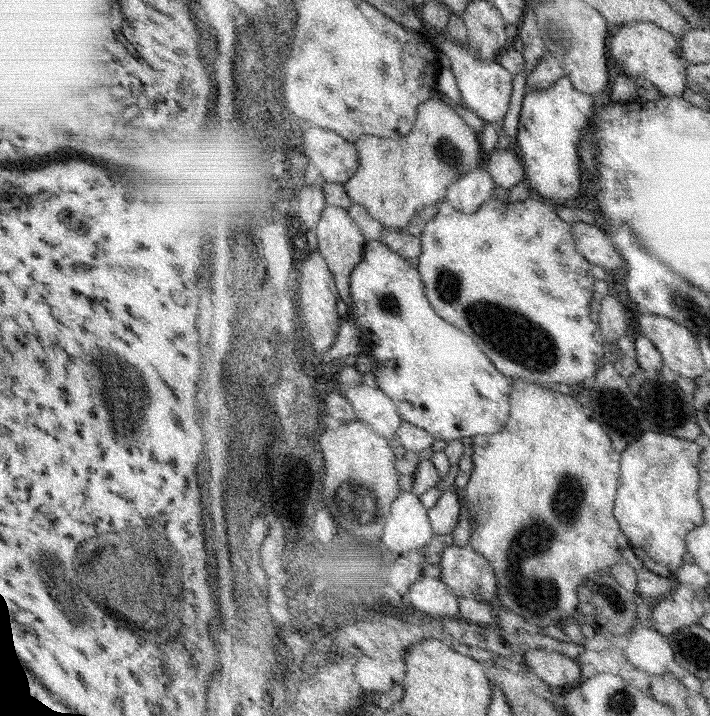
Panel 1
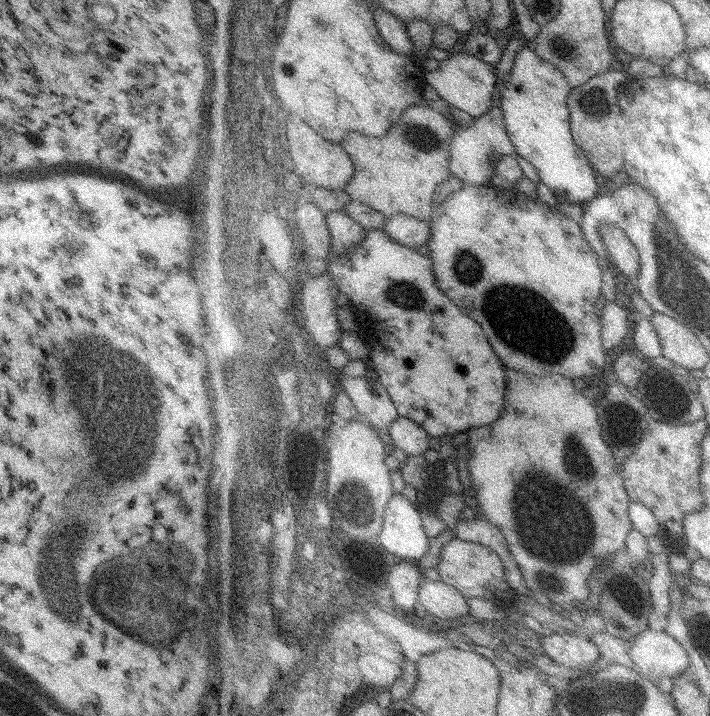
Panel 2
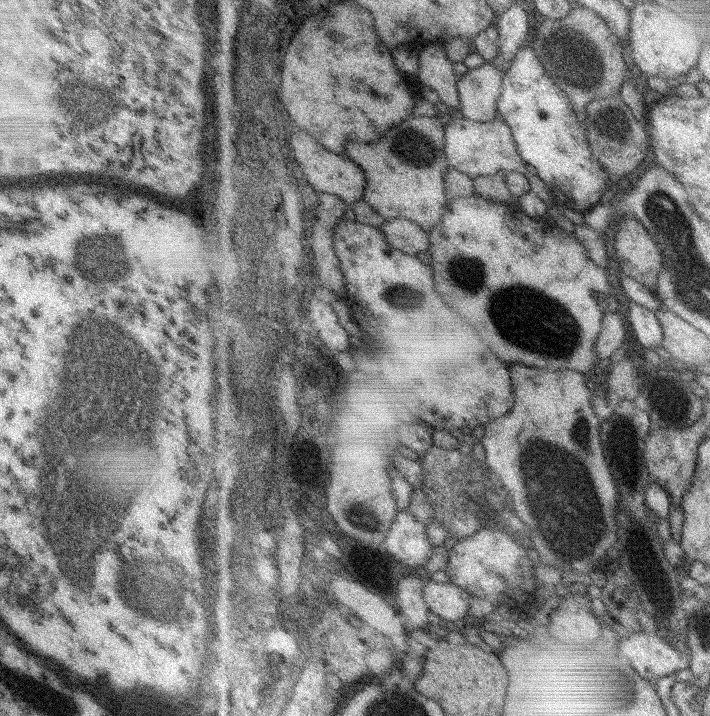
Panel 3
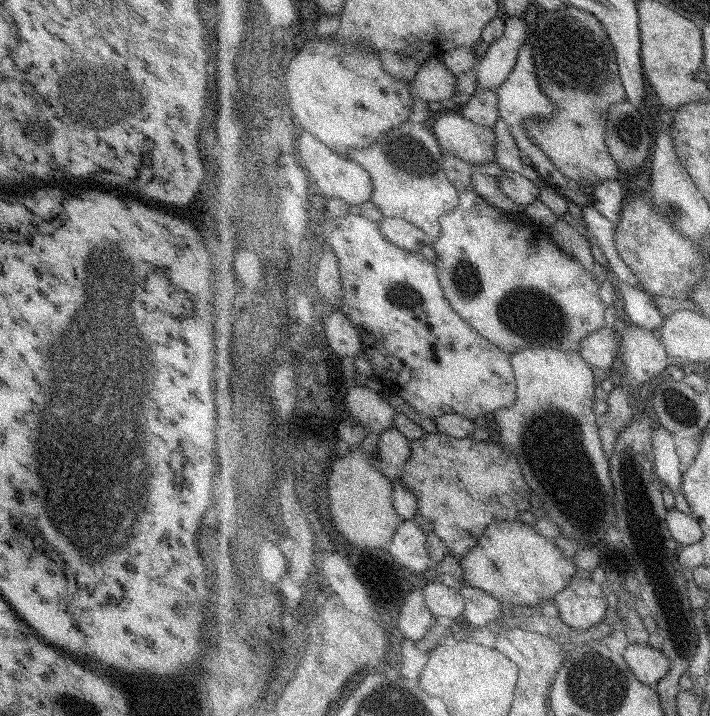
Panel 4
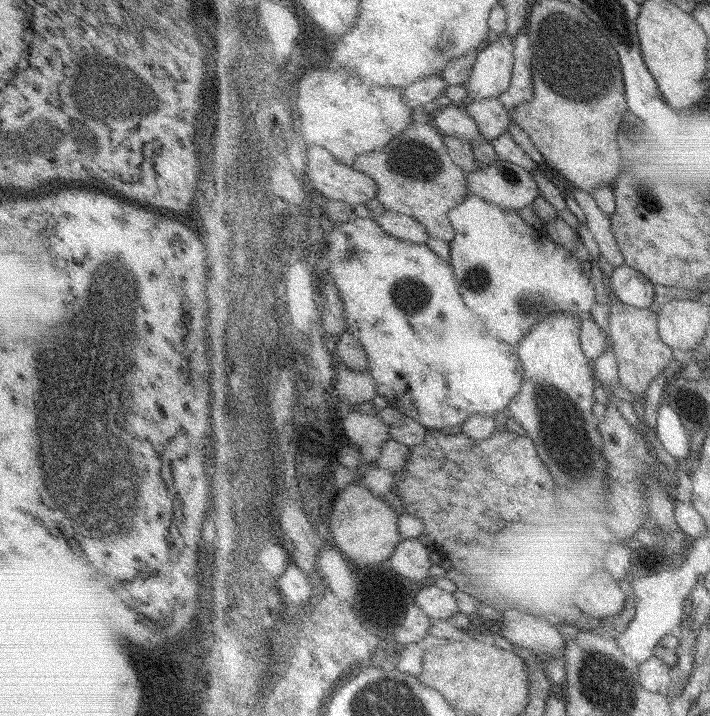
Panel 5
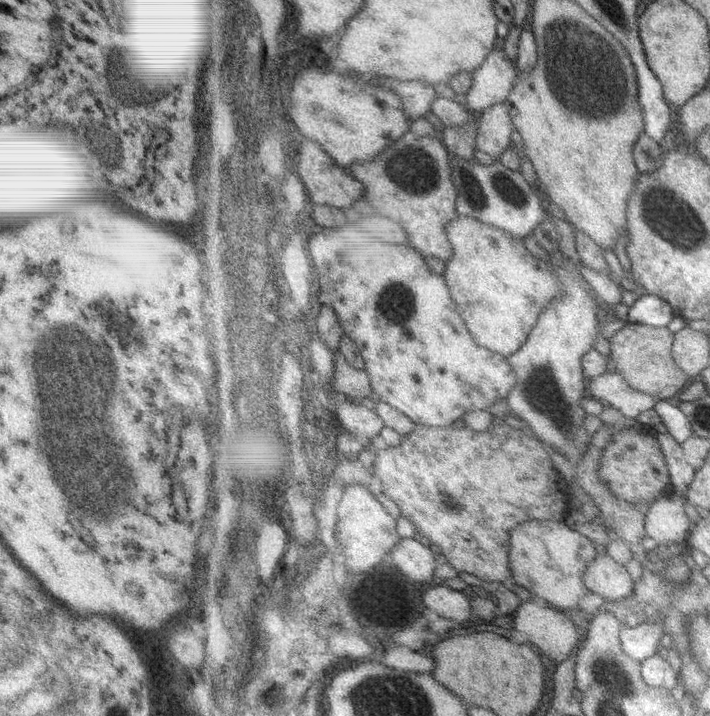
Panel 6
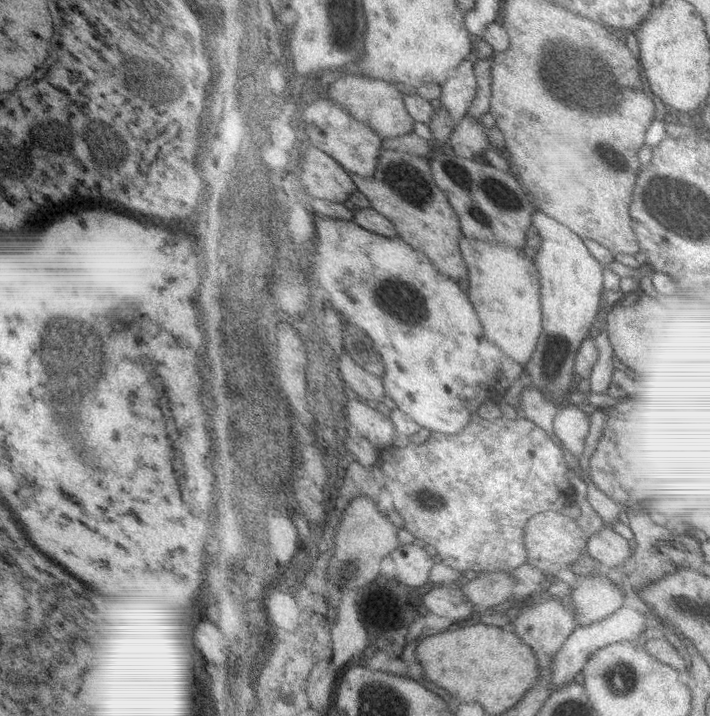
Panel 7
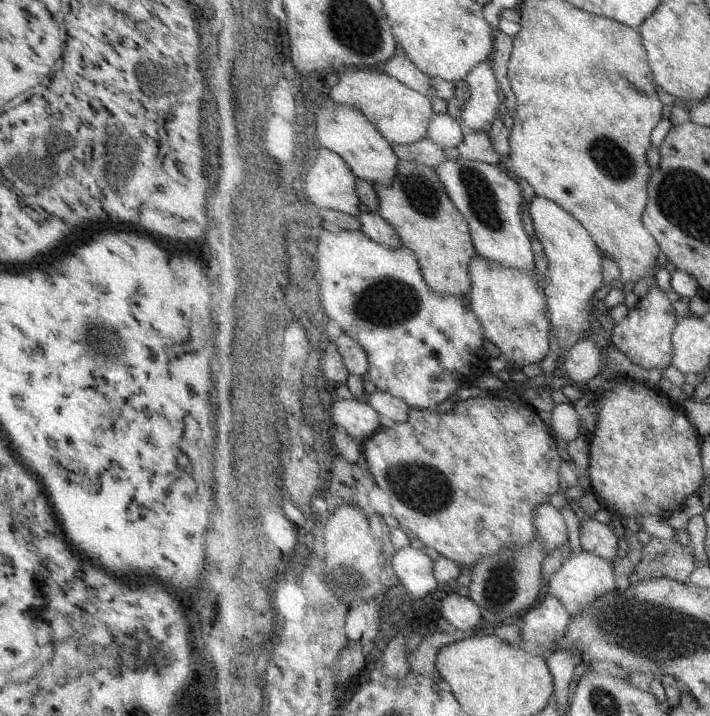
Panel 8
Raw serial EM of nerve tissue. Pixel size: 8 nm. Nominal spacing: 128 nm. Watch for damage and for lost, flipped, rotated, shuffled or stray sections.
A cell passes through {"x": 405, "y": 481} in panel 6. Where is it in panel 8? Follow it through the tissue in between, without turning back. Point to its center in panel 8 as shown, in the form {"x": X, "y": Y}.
{"x": 468, "y": 479}

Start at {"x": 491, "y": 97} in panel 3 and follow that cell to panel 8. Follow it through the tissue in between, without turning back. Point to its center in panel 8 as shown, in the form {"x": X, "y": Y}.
{"x": 477, "y": 146}

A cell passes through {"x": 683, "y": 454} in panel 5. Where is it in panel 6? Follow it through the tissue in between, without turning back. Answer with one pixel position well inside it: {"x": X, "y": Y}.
{"x": 673, "y": 417}

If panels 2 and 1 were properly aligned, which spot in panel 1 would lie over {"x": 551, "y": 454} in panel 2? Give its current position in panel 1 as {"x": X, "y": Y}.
{"x": 557, "y": 458}

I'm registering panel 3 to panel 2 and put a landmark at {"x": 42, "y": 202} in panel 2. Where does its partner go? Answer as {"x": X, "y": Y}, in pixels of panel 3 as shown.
{"x": 53, "y": 209}

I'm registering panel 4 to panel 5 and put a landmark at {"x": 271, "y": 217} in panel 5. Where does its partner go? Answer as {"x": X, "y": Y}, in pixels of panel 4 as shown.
{"x": 277, "y": 215}

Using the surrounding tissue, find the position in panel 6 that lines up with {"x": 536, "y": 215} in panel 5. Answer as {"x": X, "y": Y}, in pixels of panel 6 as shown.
{"x": 537, "y": 233}

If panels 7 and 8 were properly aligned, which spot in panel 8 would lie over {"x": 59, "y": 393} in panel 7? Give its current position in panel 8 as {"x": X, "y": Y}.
{"x": 84, "y": 392}

